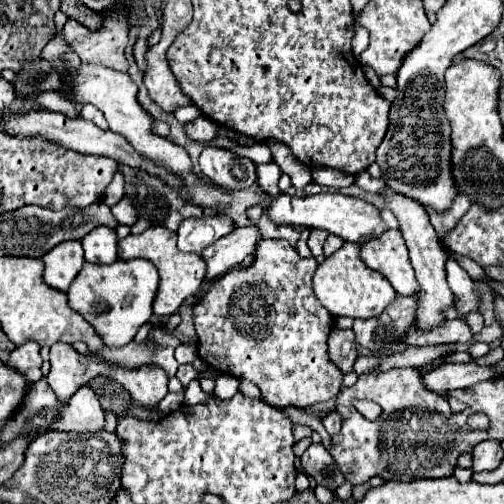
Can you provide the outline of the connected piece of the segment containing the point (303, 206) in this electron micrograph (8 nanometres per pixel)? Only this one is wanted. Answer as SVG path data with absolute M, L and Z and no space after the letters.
M318 193L310 197L288 197L288 195L278 195L270 197L270 207L268 215L276 223L286 223L286 225L306 225L306 227L316 227L316 229L326 229L332 235L342 237L344 241L370 241L372 237L380 237L388 227L380 217L380 209L376 209L372 203L358 199L358 197L348 197L340 193Z

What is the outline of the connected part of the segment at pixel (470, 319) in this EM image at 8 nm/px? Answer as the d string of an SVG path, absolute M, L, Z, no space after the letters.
M478 311L468 313L468 315L464 317L464 321L468 323L468 327L472 329L472 333L474 333L474 335L478 335L478 333L480 333L480 329L484 327L484 319L482 319L482 315L480 315Z

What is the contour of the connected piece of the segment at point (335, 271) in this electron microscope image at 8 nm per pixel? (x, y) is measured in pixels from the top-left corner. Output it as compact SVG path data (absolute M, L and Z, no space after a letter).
M344 243L336 253L326 257L316 273L314 273L314 293L318 301L328 309L332 317L376 317L380 311L388 307L388 301L396 297L396 291L376 273L368 269L368 265L360 259L360 245L358 243Z

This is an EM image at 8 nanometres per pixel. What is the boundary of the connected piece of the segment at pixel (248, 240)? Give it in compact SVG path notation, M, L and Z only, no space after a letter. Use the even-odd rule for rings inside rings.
M238 227L228 235L220 237L208 249L204 249L200 253L200 257L206 263L204 283L218 279L224 273L228 273L232 267L240 265L246 255L252 255L256 251L258 241L260 241L260 235L256 227Z

